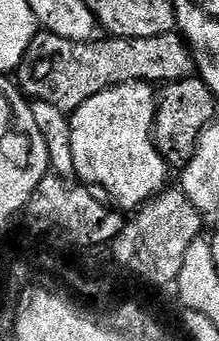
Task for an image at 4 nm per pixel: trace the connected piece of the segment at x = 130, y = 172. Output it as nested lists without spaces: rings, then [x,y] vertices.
[[[130,81],[120,85],[110,85],[105,91],[81,103],[81,107],[77,107],[70,114],[75,177],[88,187],[98,187],[112,202],[120,201],[120,203],[115,203],[122,206],[124,210],[138,210],[169,185],[167,181],[169,166],[167,160],[159,153],[158,147],[155,146],[153,136],[156,108],[156,86],[146,81]]]

